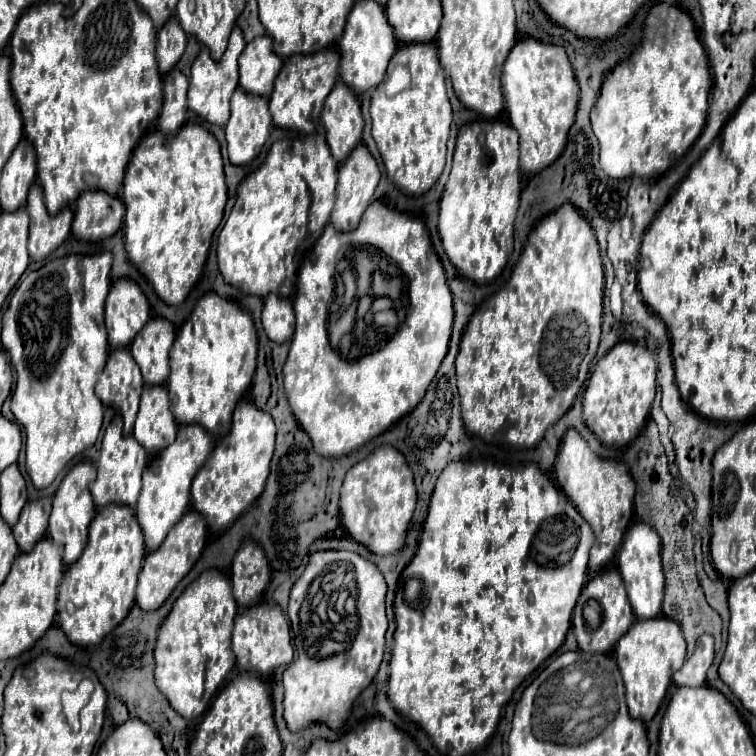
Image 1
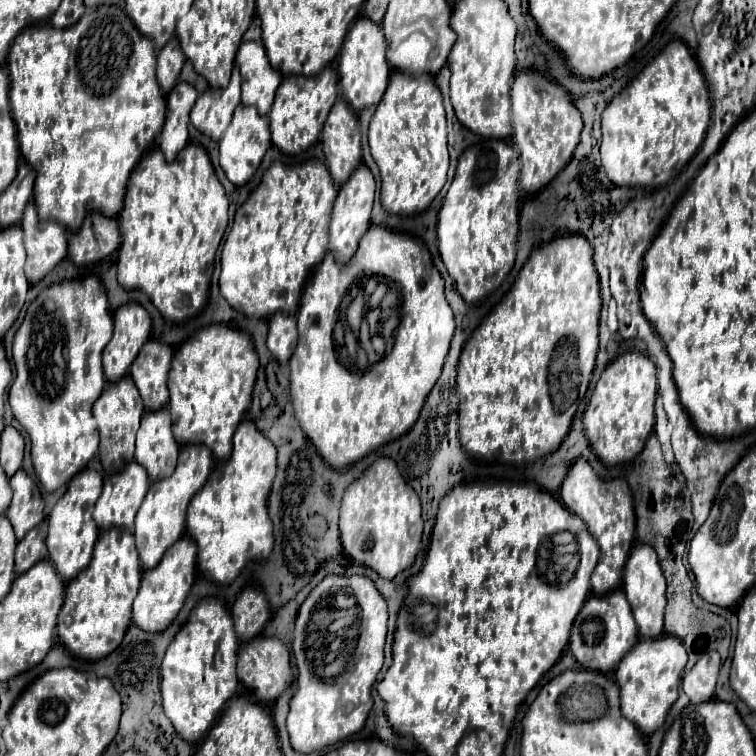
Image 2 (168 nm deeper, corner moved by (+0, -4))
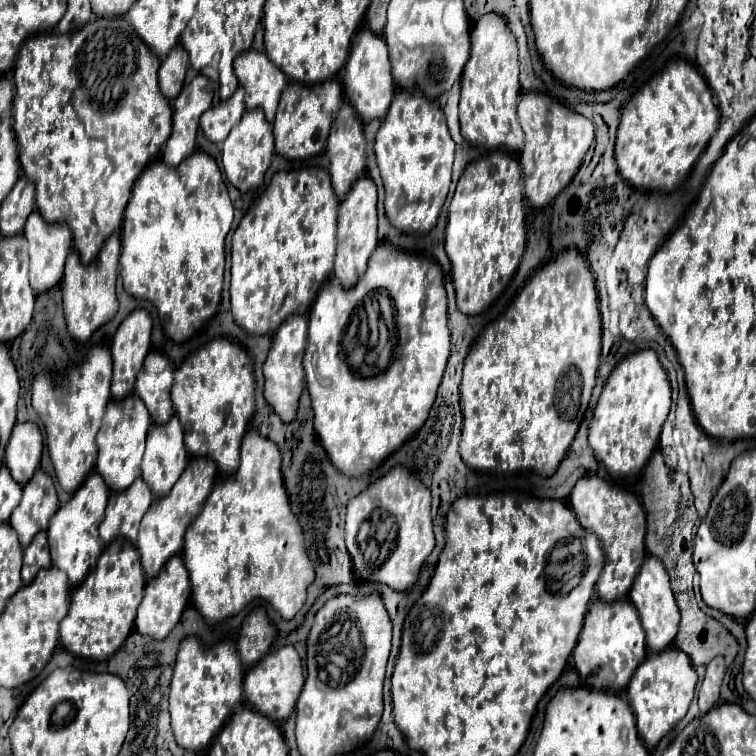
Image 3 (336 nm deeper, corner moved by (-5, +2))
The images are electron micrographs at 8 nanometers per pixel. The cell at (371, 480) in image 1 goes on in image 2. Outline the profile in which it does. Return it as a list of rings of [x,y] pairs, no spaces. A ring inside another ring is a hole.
[[[379,457],[347,487],[341,501],[339,531],[345,553],[353,561],[369,565],[385,579],[393,579],[413,565],[423,533],[421,503],[415,489],[403,481],[391,457]]]

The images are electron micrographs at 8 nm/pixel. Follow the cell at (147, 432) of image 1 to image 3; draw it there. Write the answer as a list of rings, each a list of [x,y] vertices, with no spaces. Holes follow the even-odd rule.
[[[172,419],[168,427],[150,427],[142,461],[142,479],[154,497],[164,497],[170,493],[186,469],[188,459],[190,455],[184,447],[184,431],[178,419]]]

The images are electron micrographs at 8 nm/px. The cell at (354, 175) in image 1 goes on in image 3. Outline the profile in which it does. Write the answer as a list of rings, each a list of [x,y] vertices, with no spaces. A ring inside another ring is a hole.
[[[362,177],[352,185],[352,191],[346,195],[346,199],[338,207],[338,249],[336,249],[336,263],[334,263],[334,277],[340,279],[338,283],[346,289],[354,287],[362,275],[366,273],[368,259],[378,247],[378,219],[376,219],[376,185],[370,177]]]

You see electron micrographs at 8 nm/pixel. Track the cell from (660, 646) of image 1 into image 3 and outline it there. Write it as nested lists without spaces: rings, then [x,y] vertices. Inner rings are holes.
[[[668,649],[662,653],[648,653],[646,661],[636,669],[630,685],[628,685],[628,701],[636,715],[636,729],[638,737],[644,741],[648,749],[654,749],[658,741],[678,725],[688,713],[688,707],[694,699],[698,675],[682,651]]]

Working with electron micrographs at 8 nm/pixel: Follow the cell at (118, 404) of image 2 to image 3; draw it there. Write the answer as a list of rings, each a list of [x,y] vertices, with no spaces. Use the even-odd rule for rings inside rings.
[[[130,395],[130,399],[124,399],[124,403],[108,403],[102,427],[96,437],[98,445],[98,461],[96,469],[110,487],[110,491],[124,491],[128,489],[136,477],[140,477],[140,463],[144,455],[144,441],[146,433],[150,429],[152,421],[148,419],[148,411],[136,395]]]

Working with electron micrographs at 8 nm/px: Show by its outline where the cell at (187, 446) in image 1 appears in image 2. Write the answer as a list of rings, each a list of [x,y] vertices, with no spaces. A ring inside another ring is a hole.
[[[181,445],[175,471],[159,481],[153,481],[137,515],[135,515],[135,541],[139,559],[145,569],[155,567],[163,553],[185,533],[185,509],[191,497],[203,487],[213,467],[213,453],[205,445]]]

